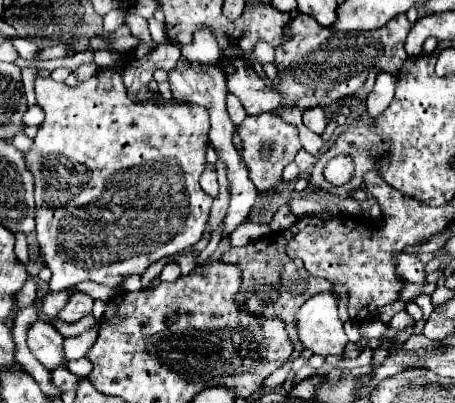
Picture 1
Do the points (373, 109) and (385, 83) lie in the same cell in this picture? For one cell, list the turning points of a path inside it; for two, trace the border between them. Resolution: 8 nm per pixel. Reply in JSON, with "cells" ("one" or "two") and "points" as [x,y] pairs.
{"cells":"one","points":[[385,96]]}

